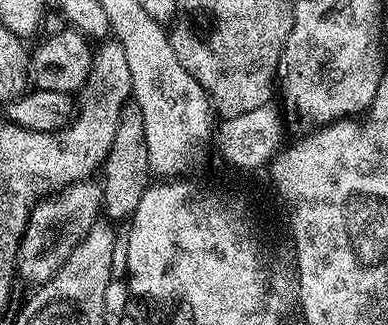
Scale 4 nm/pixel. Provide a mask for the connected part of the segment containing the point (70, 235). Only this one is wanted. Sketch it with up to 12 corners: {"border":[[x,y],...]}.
{"border":[[95,179],[32,207],[16,259],[39,286],[101,219]]}

